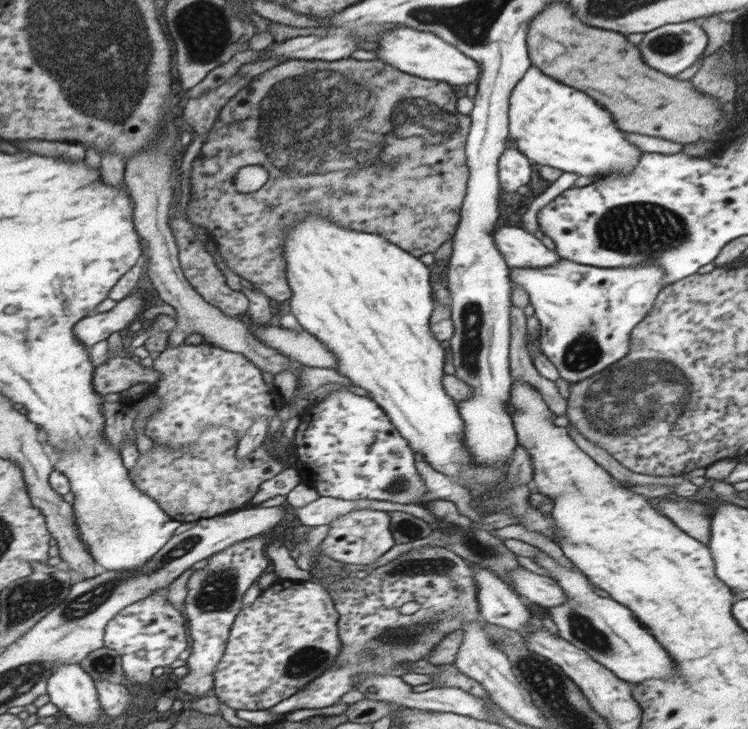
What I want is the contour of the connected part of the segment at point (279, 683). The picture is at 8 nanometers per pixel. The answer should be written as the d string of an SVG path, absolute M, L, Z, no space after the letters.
M280 578L236 616L224 655L214 669L213 693L236 711L271 709L332 667L341 648L338 619L334 600L320 583Z

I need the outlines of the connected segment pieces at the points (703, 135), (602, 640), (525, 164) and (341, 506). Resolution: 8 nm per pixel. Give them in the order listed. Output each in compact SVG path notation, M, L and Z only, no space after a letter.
M550 2L548 10L544 10L540 16L536 16L532 26L529 25L526 43L528 43L528 56L532 61L532 66L540 68L544 74L558 82L584 91L596 103L600 103L604 109L612 113L614 123L624 133L634 132L681 145L694 144L694 142L702 142L702 140L713 142L726 140L732 134L731 116L725 122L722 120L724 114L720 99L694 89L691 80L679 80L675 76L664 74L660 70L650 67L648 63L644 63L638 46L630 43L628 37L623 34L587 26L578 21L574 12L570 10L570 2Z
M544 550L532 557L532 560L549 571L549 576L556 579L558 585L568 595L568 602L562 606L550 606L548 614L558 628L558 635L570 644L584 650L592 660L611 670L618 678L631 684L639 684L650 678L662 678L672 672L672 658L664 652L652 633L636 620L634 612L626 605L611 598L602 598L594 590L594 584L581 571L570 570L558 564Z
M506 149L499 160L499 181L506 192L526 188L532 174L532 162L518 149Z
M320 496L311 504L295 509L295 514L302 525L313 527L328 524L352 510L376 510L392 514L406 512L426 520L432 526L438 523L422 505L399 504L386 500L341 500L327 496Z

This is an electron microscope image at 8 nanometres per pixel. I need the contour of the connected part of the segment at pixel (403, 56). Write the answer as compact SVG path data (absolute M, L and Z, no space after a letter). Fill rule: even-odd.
M397 27L380 37L378 43L379 46L374 51L377 53L378 59L382 59L382 61L402 72L422 78L444 81L453 86L474 84L480 78L478 62L461 53L452 43L446 42L432 32L420 32L420 30L412 30L412 28Z

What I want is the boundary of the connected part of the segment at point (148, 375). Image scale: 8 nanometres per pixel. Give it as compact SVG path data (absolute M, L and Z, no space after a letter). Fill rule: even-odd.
M116 356L110 357L102 366L96 367L94 385L101 396L110 393L120 394L121 391L136 387L137 384L147 384L152 387L159 382L159 379L161 378L161 376L159 376L160 374L160 372L155 370L155 367L142 366L136 358Z

